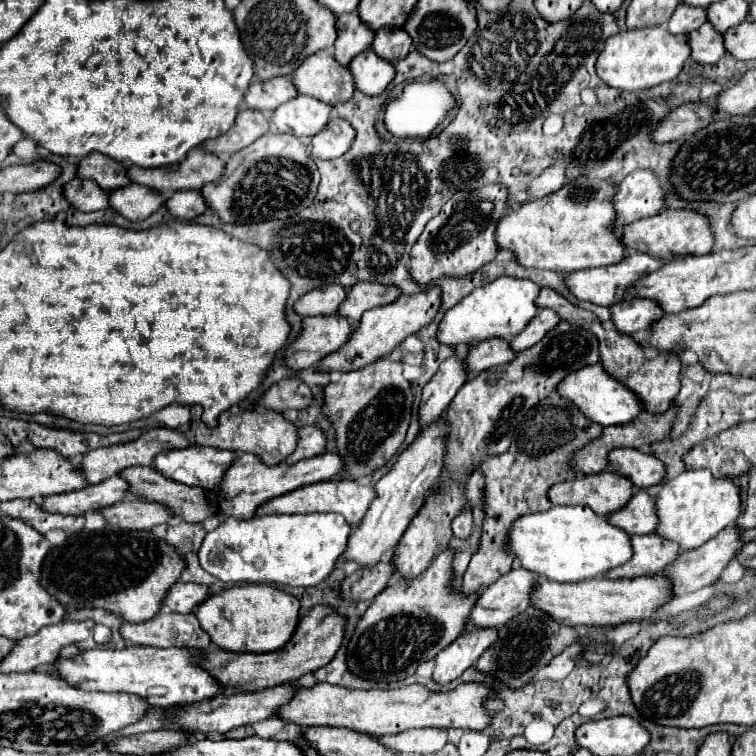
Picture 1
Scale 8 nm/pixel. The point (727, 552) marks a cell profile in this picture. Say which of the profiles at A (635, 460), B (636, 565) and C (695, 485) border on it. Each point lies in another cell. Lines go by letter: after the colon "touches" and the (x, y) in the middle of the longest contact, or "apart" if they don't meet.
A: apart
B: touches (672, 562)
C: touches (709, 539)

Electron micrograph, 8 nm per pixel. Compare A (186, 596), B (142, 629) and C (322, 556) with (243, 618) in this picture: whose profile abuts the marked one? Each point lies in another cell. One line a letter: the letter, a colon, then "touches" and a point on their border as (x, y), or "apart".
A: touches (203, 601)
B: touches (202, 628)
C: touches (253, 583)

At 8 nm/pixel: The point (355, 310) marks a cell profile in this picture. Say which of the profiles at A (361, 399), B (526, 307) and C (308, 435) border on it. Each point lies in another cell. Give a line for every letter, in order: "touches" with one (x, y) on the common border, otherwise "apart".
A: apart
B: apart
C: apart

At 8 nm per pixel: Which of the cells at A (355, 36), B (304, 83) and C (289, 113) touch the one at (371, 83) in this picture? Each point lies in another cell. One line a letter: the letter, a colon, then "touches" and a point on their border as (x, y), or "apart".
A: touches (357, 55)
B: touches (352, 78)
C: apart

